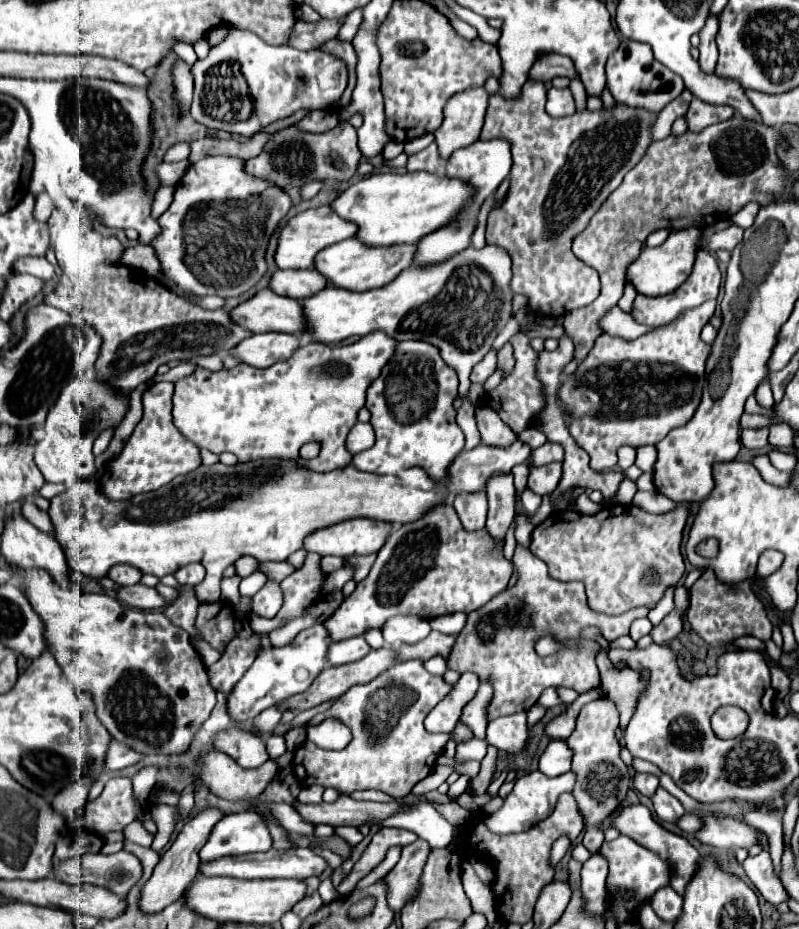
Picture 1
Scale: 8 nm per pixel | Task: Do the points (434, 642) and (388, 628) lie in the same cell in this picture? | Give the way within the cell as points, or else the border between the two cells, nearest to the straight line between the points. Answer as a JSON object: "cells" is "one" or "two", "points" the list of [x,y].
{"cells":"two","points":[[398,648],[400,648],[402,644],[413,644],[417,641],[420,641],[421,639],[424,639],[432,630]]}

